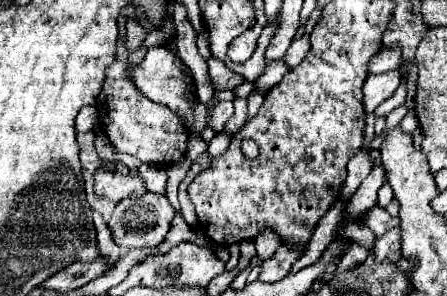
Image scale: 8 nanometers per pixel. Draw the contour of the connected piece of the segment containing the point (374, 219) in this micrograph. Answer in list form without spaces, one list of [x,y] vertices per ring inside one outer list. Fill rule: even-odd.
[[[374,206],[372,210],[366,212],[366,218],[364,218],[364,224],[368,228],[374,230],[374,234],[380,238],[384,232],[388,232],[390,228],[398,226],[400,224],[400,218],[398,216],[390,216],[386,210],[382,210],[380,206]]]

